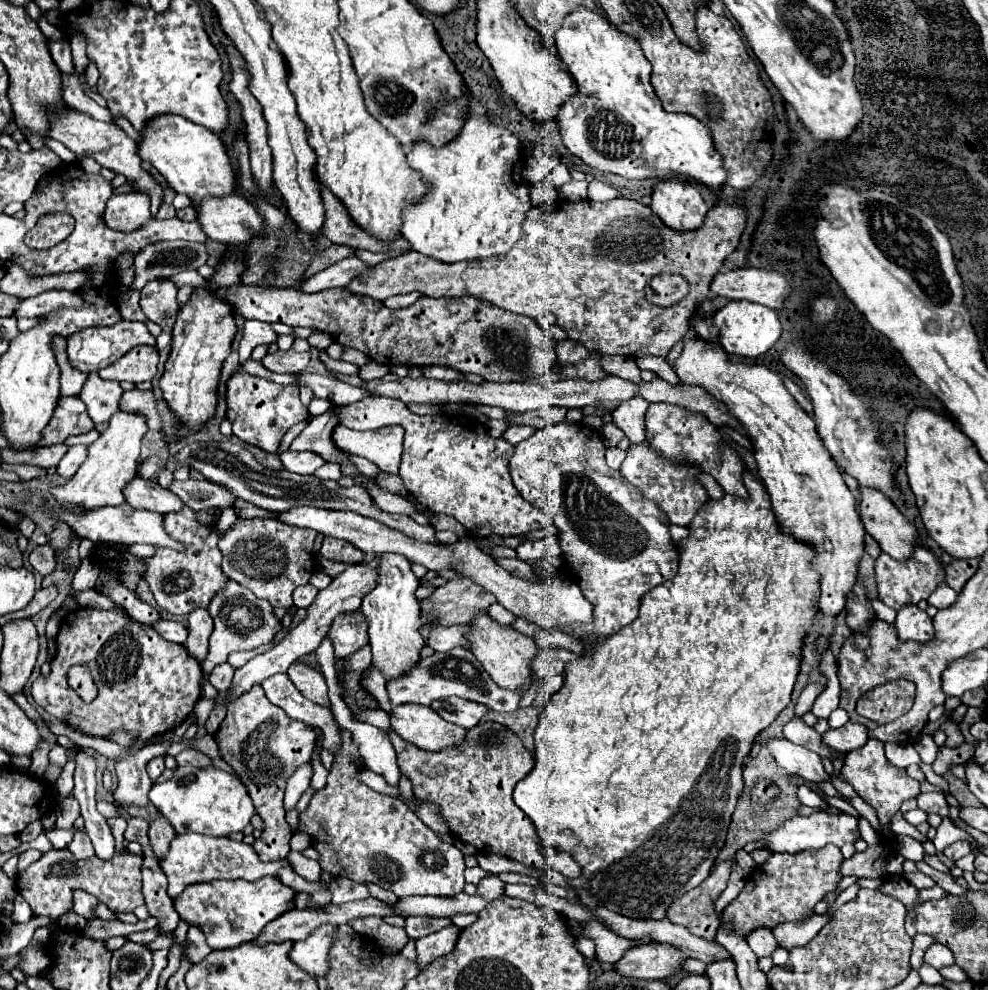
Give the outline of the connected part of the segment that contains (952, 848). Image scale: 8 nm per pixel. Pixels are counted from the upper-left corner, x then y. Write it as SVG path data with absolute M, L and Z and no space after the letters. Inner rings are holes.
M960 840L960 842L954 842L954 844L950 844L948 848L944 848L944 856L946 858L950 858L950 860L960 860L962 856L966 856L966 854L970 854L970 844L968 842L964 842L964 840Z

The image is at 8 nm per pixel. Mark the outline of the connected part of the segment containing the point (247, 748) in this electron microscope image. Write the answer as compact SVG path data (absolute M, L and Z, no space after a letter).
M260 684L234 698L226 710L226 718L214 734L214 740L222 758L240 776L240 782L246 786L254 802L256 814L264 822L262 836L254 840L252 848L262 862L282 860L290 852L289 843L293 836L293 830L285 820L284 786L286 780L292 776L292 770L296 770L296 766L310 762L316 734L304 722L292 720L288 714L284 714L282 708L270 704Z

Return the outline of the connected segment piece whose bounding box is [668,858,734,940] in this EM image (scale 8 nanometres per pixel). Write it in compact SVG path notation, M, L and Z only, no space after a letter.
M734 858L720 862L700 886L696 886L694 890L690 890L682 898L678 898L668 908L670 922L684 924L692 934L714 940L716 930L720 926L720 916L714 912L712 902L726 888L728 876L732 872L732 862L734 862Z

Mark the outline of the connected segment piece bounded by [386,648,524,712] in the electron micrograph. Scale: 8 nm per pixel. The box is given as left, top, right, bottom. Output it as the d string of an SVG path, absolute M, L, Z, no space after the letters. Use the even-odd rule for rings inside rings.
M454 648L450 652L424 658L422 662L416 664L416 668L410 674L404 674L404 678L400 678L400 680L388 682L386 690L388 690L392 706L400 706L400 704L408 704L408 702L430 706L430 702L434 702L434 700L458 696L464 700L476 700L476 702L480 702L496 712L516 710L520 698L524 696L524 694L512 694L512 690L500 690L492 682L492 678L488 678L486 670L474 658L474 654L464 650L464 648Z

